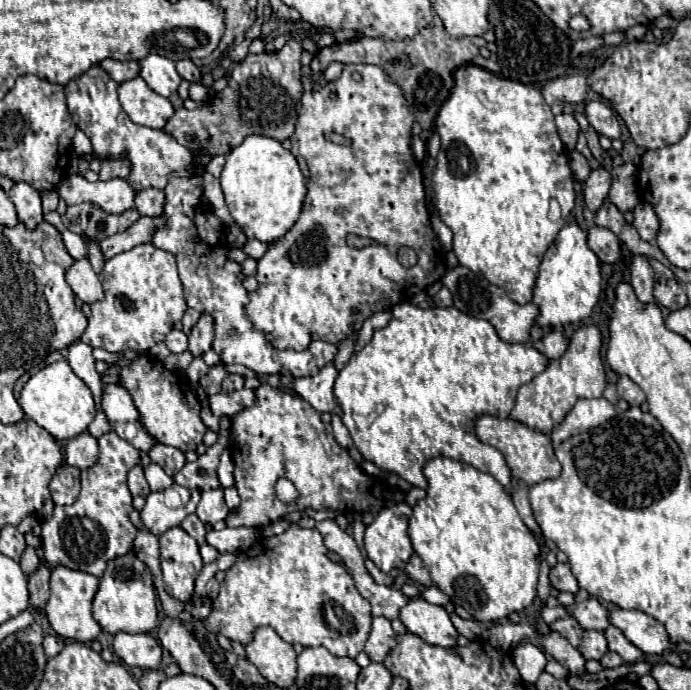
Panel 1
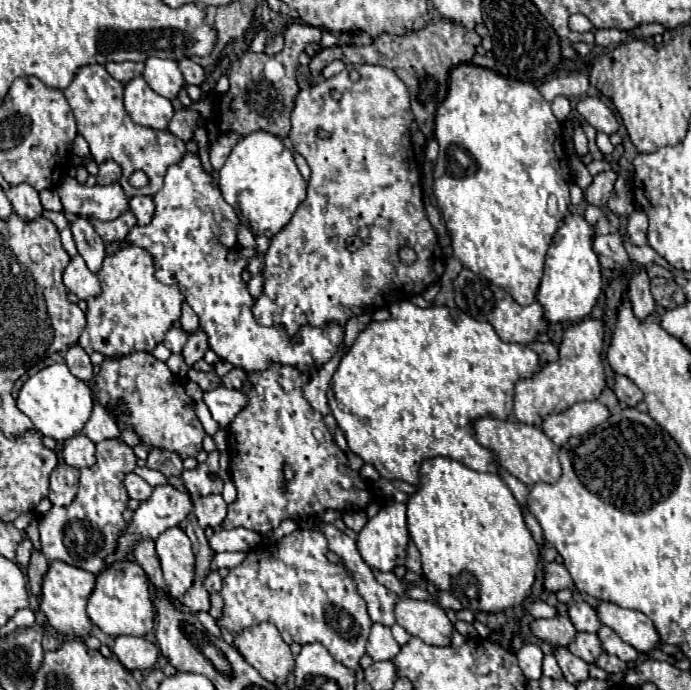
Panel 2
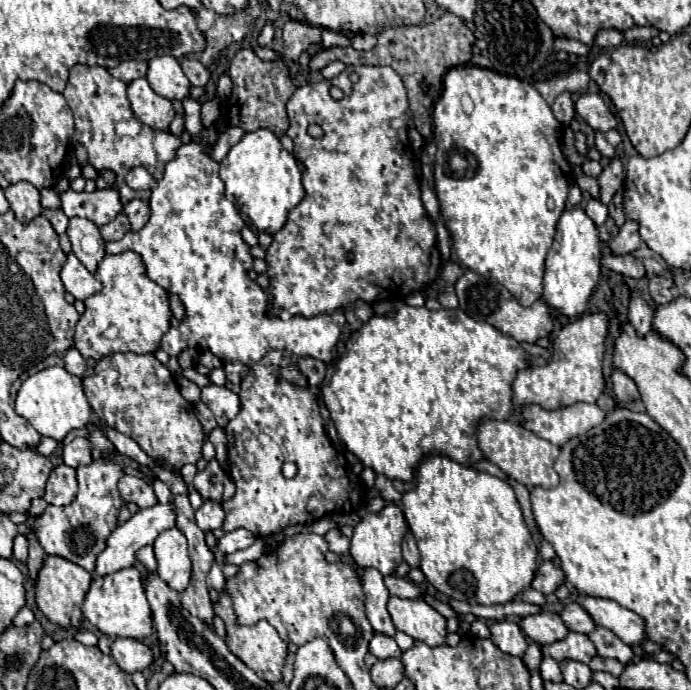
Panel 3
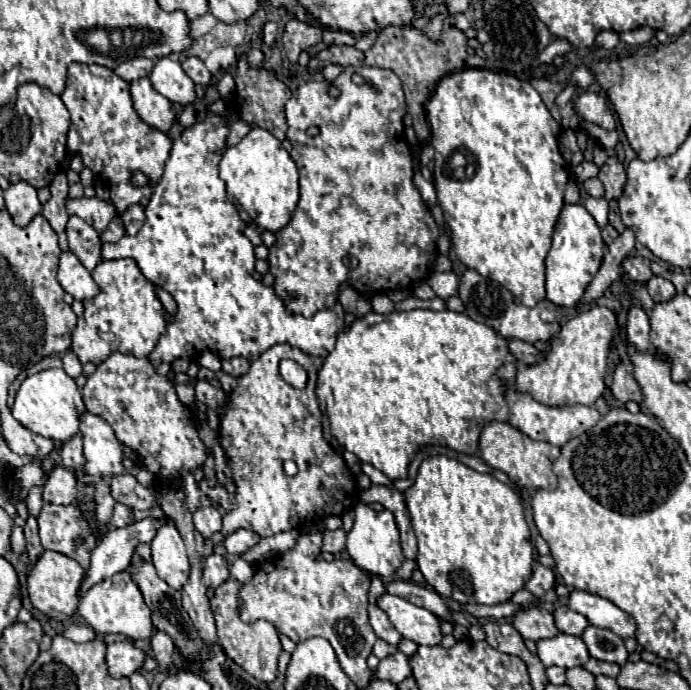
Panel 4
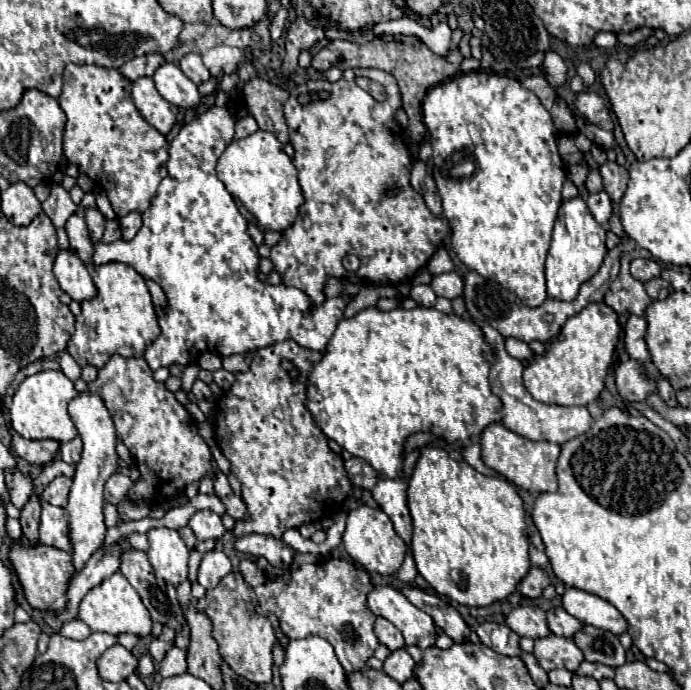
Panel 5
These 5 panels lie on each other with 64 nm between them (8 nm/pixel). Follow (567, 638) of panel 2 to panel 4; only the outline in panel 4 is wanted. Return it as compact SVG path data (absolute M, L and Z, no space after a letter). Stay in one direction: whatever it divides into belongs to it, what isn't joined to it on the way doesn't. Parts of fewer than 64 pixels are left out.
M528 606L522 612L518 612L514 616L516 630L522 634L522 638L526 640L546 640L546 638L554 638L556 634L560 634L560 630L554 624L554 616L552 612L538 608L538 606Z

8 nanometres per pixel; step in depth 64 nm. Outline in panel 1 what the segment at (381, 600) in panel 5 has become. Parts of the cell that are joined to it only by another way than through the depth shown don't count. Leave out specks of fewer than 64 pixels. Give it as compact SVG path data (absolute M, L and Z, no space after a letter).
M410 600L400 610L400 620L408 632L420 636L424 642L442 648L454 648L458 632L442 606L426 600Z

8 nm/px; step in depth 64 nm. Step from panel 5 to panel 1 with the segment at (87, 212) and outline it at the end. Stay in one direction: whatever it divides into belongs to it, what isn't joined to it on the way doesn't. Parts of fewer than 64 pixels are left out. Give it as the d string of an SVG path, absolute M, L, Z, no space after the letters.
M66 176L58 186L58 196L64 198L68 206L92 202L108 214L122 214L134 208L136 190L126 182L126 178L88 182L82 176Z

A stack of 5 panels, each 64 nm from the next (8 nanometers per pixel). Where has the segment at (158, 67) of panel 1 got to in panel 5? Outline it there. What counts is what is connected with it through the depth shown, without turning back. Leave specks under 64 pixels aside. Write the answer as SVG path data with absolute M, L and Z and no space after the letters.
M164 62L152 76L156 90L164 100L180 108L192 108L200 102L196 84L174 62Z

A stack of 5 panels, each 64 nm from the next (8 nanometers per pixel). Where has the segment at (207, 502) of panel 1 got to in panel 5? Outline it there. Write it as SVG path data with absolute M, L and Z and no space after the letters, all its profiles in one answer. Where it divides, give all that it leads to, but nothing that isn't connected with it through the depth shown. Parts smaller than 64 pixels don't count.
M200 510L196 512L188 526L194 530L198 540L208 540L208 538L222 538L224 534L224 524L220 520L218 514L214 514L212 510Z

